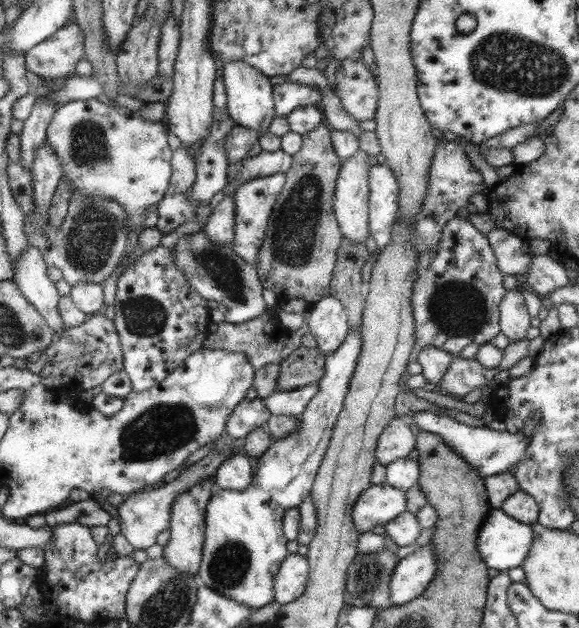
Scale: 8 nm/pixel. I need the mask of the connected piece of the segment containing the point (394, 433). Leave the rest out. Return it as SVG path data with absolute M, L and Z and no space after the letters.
M396 416L377 437L376 463L388 465L396 459L407 457L414 448L412 431Z

